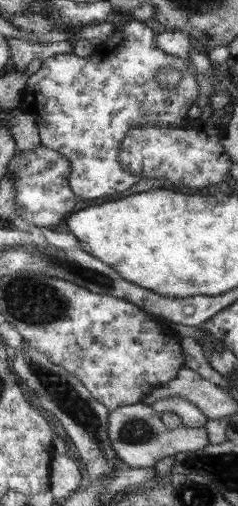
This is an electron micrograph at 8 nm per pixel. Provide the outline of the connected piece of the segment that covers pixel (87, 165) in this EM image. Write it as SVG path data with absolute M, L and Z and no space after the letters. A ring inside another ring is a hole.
M132 20L132 22L128 22L126 26L122 28L122 32L116 32L116 40L120 40L120 42L116 44L115 49L112 49L111 51L102 50L100 53L94 53L91 57L83 57L77 53L70 52L55 54L52 55L52 57L46 58L42 62L42 66L39 70L30 76L30 79L27 82L27 88L23 91L23 99L21 100L24 106L23 111L36 117L38 126L40 127L41 144L48 147L48 149L57 150L64 156L69 157L70 164L72 164L73 167L72 175L70 175L70 186L78 196L82 196L82 198L86 198L86 200L114 196L114 194L118 194L118 192L124 192L124 190L132 188L138 180L143 178L143 176L140 176L139 174L130 172L129 169L124 169L124 165L121 164L120 152L122 150L122 142L126 136L129 135L128 132L132 131L133 128L140 128L148 123L180 128L182 124L188 121L188 110L190 110L190 106L192 106L192 104L196 102L196 98L198 98L197 76L194 68L191 65L186 64L187 60L184 60L182 57L164 52L161 48L158 48L156 32L154 32L150 26L146 26L144 21L138 22L138 20ZM165 67L174 67L174 69L178 69L180 73L184 73L184 80L181 88L167 89L158 82L158 73Z

